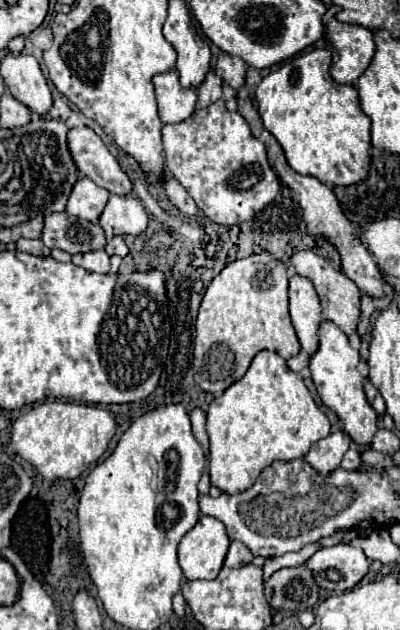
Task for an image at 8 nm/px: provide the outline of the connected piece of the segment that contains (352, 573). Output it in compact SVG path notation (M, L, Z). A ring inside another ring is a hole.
M336 544L316 550L308 558L306 568L314 574L322 592L340 594L354 588L366 576L368 558L360 548Z

